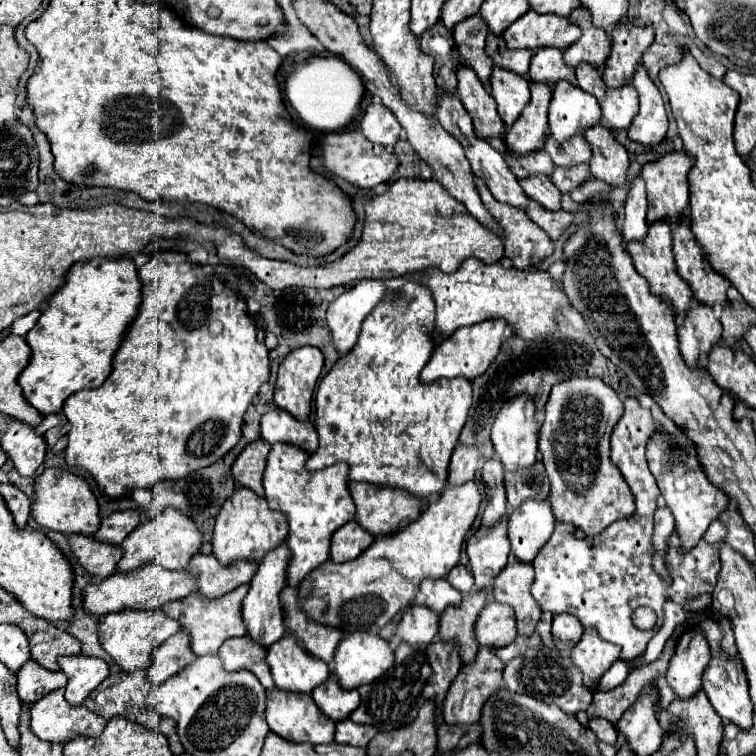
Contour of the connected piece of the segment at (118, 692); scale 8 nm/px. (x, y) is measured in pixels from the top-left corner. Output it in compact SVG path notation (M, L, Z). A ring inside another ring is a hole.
M139 671L139 673L111 673L103 685L99 685L99 689L95 689L87 699L85 699L85 707L97 715L101 715L103 719L111 719L111 717L125 717L133 723L139 723L151 731L157 731L157 733L163 733L167 739L169 739L169 745L171 745L171 751L173 755L181 755L183 753L183 745L179 743L177 739L177 733L175 733L175 723L169 719L169 717L159 717L159 713L155 713L155 709L151 709L151 705L145 703L145 689L147 689L147 679L145 679L145 673Z

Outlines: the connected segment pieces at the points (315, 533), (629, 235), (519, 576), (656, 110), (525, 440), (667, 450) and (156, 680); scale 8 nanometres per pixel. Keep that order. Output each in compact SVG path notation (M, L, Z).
M273 445L263 473L265 499L273 511L281 511L289 523L287 547L291 551L287 565L287 585L297 587L299 581L317 565L329 559L331 535L355 515L355 505L347 493L347 465L339 463L315 473L303 469L307 453L293 445Z
M637 177L631 185L627 203L623 207L625 219L623 219L623 239L625 241L643 241L647 235L647 195L643 179Z
M513 561L507 565L507 569L503 569L503 573L499 573L493 585L495 601L515 609L517 633L523 637L533 635L541 617L541 609L531 595L531 583L533 583L531 565L515 565Z
M641 65L639 71L635 71L633 87L639 93L639 115L633 119L629 127L629 139L647 147L653 147L665 139L667 133L667 111L661 99L661 93L647 77L645 67Z
M515 397L515 401L507 401L507 405L503 405L503 409L495 417L491 441L495 447L495 457L503 463L507 471L517 471L519 463L537 461L537 423L535 407L529 397Z
M661 429L659 433L655 433L651 437L651 441L647 443L647 461L649 461L651 473L657 479L657 485L667 501L667 507L675 515L675 531L683 539L683 549L689 549L699 543L699 539L705 535L711 521L715 521L727 509L729 497L707 479L707 475L699 463L695 443L687 437L677 439L677 437L669 437L669 435L671 433Z
M179 631L167 643L159 645L159 649L155 649L155 653L151 655L151 665L147 669L147 679L153 687L157 687L163 681L167 681L169 677L177 675L183 667L187 667L195 659L197 659L197 655L189 651L187 633Z

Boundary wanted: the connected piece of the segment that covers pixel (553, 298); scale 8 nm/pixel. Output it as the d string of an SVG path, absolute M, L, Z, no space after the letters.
M471 257L463 261L455 273L443 273L437 267L427 267L425 271L415 271L413 277L419 285L433 293L437 307L435 329L443 337L449 337L463 325L475 325L485 319L505 319L513 329L513 335L525 341L545 339L547 335L557 333L557 313L569 307L561 281L555 281L547 271L505 269L499 263L485 265Z

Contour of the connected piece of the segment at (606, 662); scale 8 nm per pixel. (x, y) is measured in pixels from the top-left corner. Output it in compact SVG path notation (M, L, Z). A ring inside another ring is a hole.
M585 629L581 641L571 651L571 661L581 671L583 685L589 691L597 689L597 681L617 659L621 659L621 649L603 641L595 629Z

